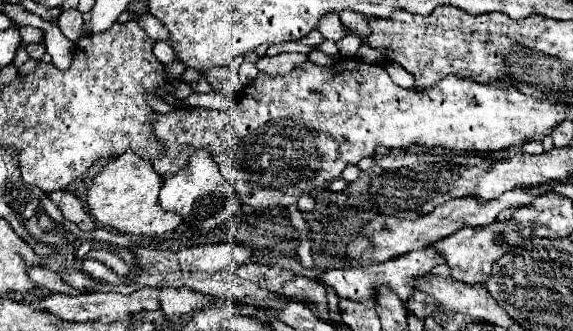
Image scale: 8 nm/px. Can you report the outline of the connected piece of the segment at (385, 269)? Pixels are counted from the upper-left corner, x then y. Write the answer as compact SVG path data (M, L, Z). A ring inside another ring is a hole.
M426 247L426 249L420 249L420 251L410 251L406 255L394 257L394 259L384 261L384 263L368 265L368 267L328 269L328 273L322 275L322 283L334 287L336 293L338 293L338 297L360 301L360 303L374 299L374 289L380 287L380 285L386 285L386 287L394 289L398 293L398 297L402 301L406 301L406 297L410 297L410 291L414 291L414 289L410 289L410 281L414 281L414 277L420 277L422 273L430 273L440 263L444 263L444 257L440 257L434 247Z

